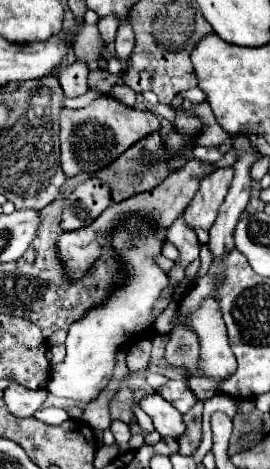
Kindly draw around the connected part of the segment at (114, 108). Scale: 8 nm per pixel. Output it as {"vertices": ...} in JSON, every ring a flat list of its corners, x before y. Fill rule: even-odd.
{"vertices":[[110,95,94,99,82,109,62,109,60,111,60,163,68,177,78,173,98,173,116,161,130,145,140,141,152,131,158,131,160,121,148,109,126,107]]}

